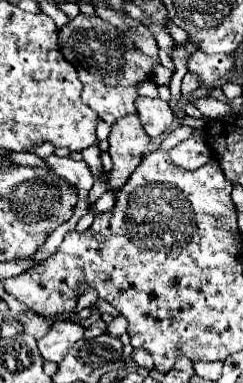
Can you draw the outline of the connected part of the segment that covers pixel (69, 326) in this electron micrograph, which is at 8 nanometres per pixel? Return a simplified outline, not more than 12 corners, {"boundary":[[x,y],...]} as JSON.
{"boundary":[[57,320],[37,342],[45,360],[59,362],[83,338],[79,322]]}

